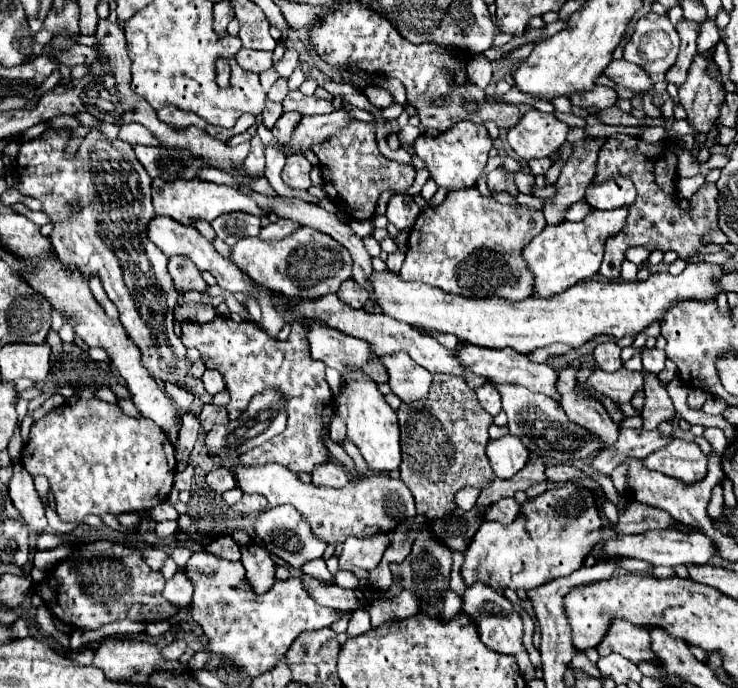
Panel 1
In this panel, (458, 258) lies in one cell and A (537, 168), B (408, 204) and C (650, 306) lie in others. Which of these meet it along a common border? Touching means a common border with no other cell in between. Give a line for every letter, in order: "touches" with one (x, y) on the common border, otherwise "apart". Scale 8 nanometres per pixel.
A: apart
B: touches (415, 220)
C: touches (460, 295)

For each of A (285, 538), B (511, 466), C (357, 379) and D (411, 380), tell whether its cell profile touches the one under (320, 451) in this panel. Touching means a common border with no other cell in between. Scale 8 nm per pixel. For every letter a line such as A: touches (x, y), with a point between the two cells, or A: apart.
A: apart
B: apart
C: touches (335, 406)
D: apart

